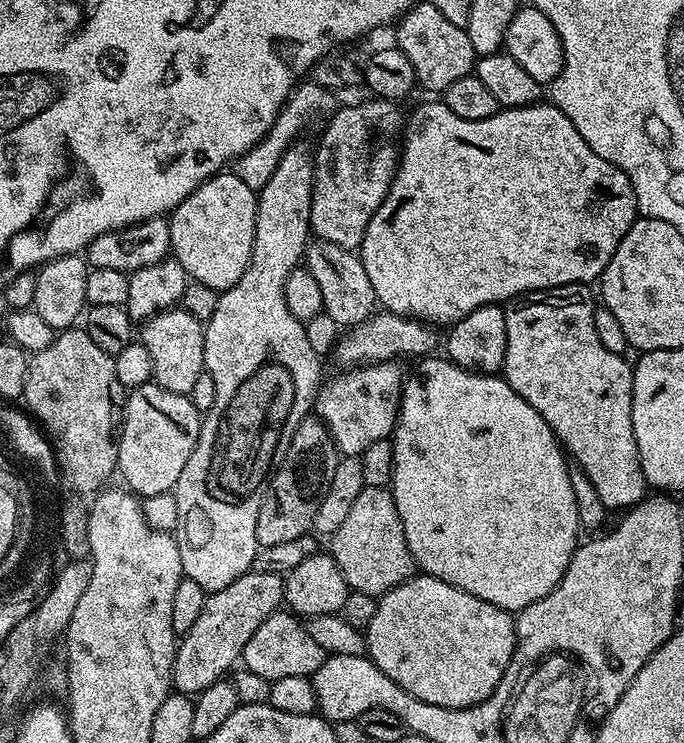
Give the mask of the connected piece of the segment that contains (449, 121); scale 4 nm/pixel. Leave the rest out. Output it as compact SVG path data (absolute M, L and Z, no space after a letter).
M442 102L420 104L413 110L412 116L410 112L407 117L400 149L400 165L396 167L396 176L392 179L382 206L378 206L374 218L370 218L370 226L366 226L358 255L362 266L366 268L377 301L387 311L395 316L411 316L414 320L423 320L429 326L451 326L482 306L503 305L526 292L542 292L545 288L567 284L591 285L599 281L614 250L618 250L618 242L622 242L626 230L630 230L637 218L636 199L630 178L626 178L618 166L606 162L606 158L598 158L598 154L586 146L586 138L574 130L574 122L570 122L570 118L566 118L566 114L562 114L562 110L558 110L555 104L541 102L521 108L505 108L485 120L458 118L458 114L454 114L454 110Z

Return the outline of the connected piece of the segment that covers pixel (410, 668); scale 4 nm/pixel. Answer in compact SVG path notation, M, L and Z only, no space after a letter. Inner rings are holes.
M414 574L409 580L394 586L377 599L374 616L364 632L364 641L368 644L366 653L368 659L375 662L378 670L382 670L382 674L386 674L391 680L398 682L398 686L402 686L402 690L410 690L410 694L414 694L414 698L422 698L422 702L434 702L434 706L469 708L490 698L494 686L498 686L502 674L506 674L506 666L510 666L516 645L516 621L513 613L502 610L490 602L482 602L482 598L474 598L474 594L466 594L462 590L450 586L450 582L442 582L427 574Z

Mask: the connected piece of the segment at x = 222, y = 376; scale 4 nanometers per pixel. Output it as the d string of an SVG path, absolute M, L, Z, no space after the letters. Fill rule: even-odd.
M289 143L274 170L274 174L270 174L270 182L266 182L266 186L262 186L258 190L254 250L250 254L246 274L242 274L242 278L238 278L238 282L234 282L234 286L230 286L225 292L219 293L214 312L204 324L204 370L214 378L214 406L210 406L210 410L203 413L198 442L194 446L194 454L190 454L190 462L186 462L186 470L182 470L182 478L178 478L174 489L174 495L178 502L178 522L174 529L174 535L176 545L180 547L182 570L185 577L198 582L198 586L202 586L205 594L211 594L230 586L230 582L242 578L252 568L258 551L256 527L258 526L260 503L264 501L266 495L266 485L269 483L274 469L283 460L286 450L290 446L290 438L294 438L294 430L298 430L300 423L313 411L316 393L322 383L322 375L320 376L320 362L322 360L310 346L305 321L294 318L294 314L290 314L290 306L286 306L286 278L290 278L290 274L296 268L301 267L310 243L312 230L310 226L310 202L312 201L312 179L315 176L316 162L313 145L311 143L309 145Z

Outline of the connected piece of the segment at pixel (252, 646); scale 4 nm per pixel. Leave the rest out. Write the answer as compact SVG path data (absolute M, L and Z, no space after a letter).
M277 610L270 614L270 618L266 618L266 622L262 622L262 626L258 626L258 630L254 630L254 634L250 634L242 664L270 682L278 678L310 678L318 670L318 666L322 666L325 655L322 646L318 646L318 642L310 638L307 627L291 611Z

